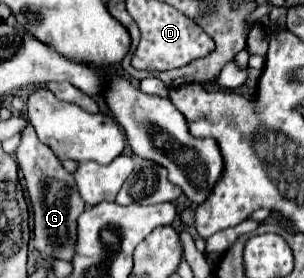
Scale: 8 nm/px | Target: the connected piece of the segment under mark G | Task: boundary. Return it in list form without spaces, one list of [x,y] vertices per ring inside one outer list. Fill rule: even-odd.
[[[28,124],[24,130],[22,144],[18,146],[16,160],[22,170],[22,176],[26,180],[26,188],[32,200],[34,208],[34,248],[44,256],[44,258],[58,258],[58,260],[72,260],[76,252],[76,220],[84,212],[84,200],[80,198],[78,186],[74,182],[74,176],[64,170],[62,162],[44,146],[32,126]]]

